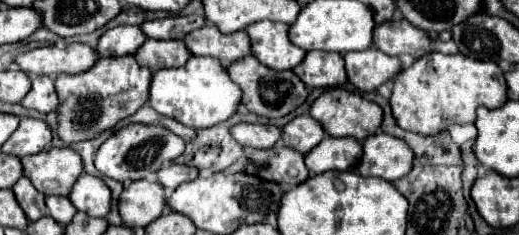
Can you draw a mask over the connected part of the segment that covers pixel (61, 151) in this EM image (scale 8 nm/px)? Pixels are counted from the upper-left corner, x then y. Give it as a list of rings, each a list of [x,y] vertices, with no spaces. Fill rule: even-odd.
[[[49,147],[37,155],[25,157],[23,171],[37,191],[43,191],[45,195],[69,195],[71,187],[75,185],[75,179],[83,173],[83,159],[71,147]]]

